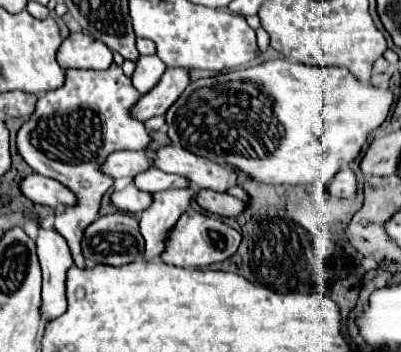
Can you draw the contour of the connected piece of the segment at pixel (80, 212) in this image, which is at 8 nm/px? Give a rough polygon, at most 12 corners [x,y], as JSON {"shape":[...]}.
{"shape":[[112,62],[42,94],[16,148],[76,196],[54,216],[76,266],[112,178],[98,166],[150,136]]}

